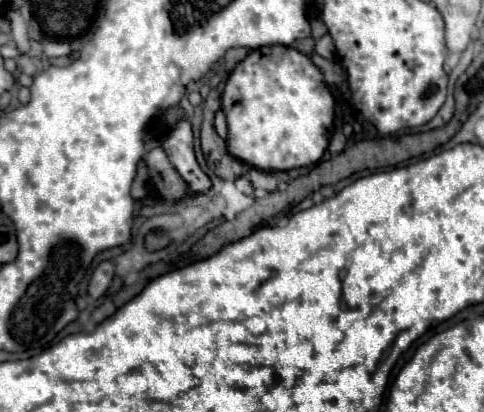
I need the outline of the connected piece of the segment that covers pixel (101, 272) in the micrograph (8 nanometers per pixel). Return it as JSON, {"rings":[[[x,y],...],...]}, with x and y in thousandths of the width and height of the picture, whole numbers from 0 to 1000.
{"rings":[[[227,631],[207,636],[190,660],[190,675],[186,675],[186,689],[182,689],[182,718],[202,728],[223,704],[231,670],[236,670],[236,641]]]}

